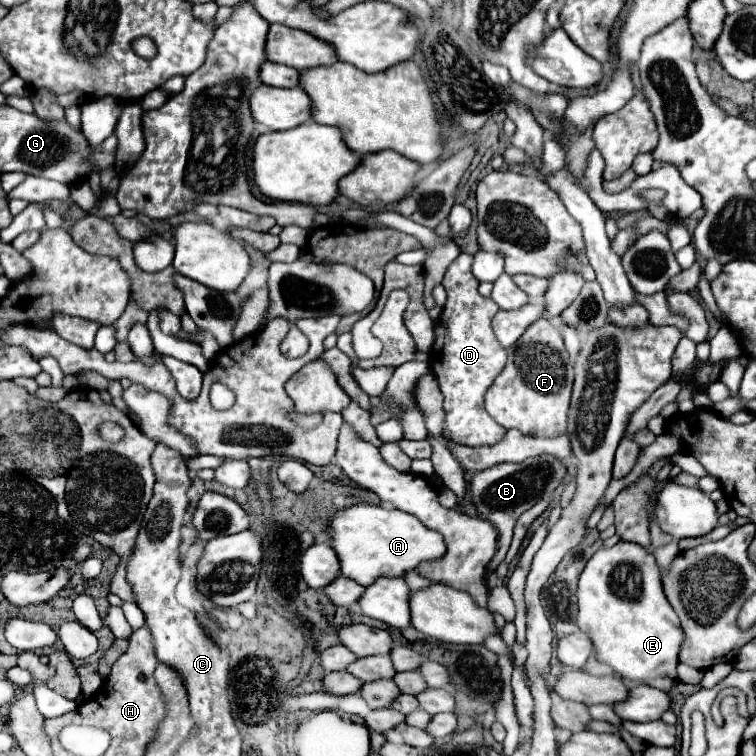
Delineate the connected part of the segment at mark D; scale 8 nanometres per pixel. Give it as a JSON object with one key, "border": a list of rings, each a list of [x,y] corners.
{"border":[[[460,253],[444,275],[442,285],[448,293],[448,301],[436,323],[436,341],[428,353],[428,363],[444,395],[446,427],[452,441],[458,445],[492,445],[502,439],[506,431],[486,413],[484,393],[504,369],[506,351],[496,341],[490,327],[498,305],[478,293],[478,281],[472,275],[472,259],[472,255]]]}

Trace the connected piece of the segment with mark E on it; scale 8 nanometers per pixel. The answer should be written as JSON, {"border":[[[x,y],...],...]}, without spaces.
{"border":[[[618,541],[614,547],[602,547],[594,557],[590,557],[578,583],[578,627],[592,639],[596,659],[610,665],[618,677],[634,683],[646,683],[666,693],[680,683],[676,667],[678,653],[684,643],[684,631],[678,615],[664,597],[660,569],[648,549],[636,543]]]}

